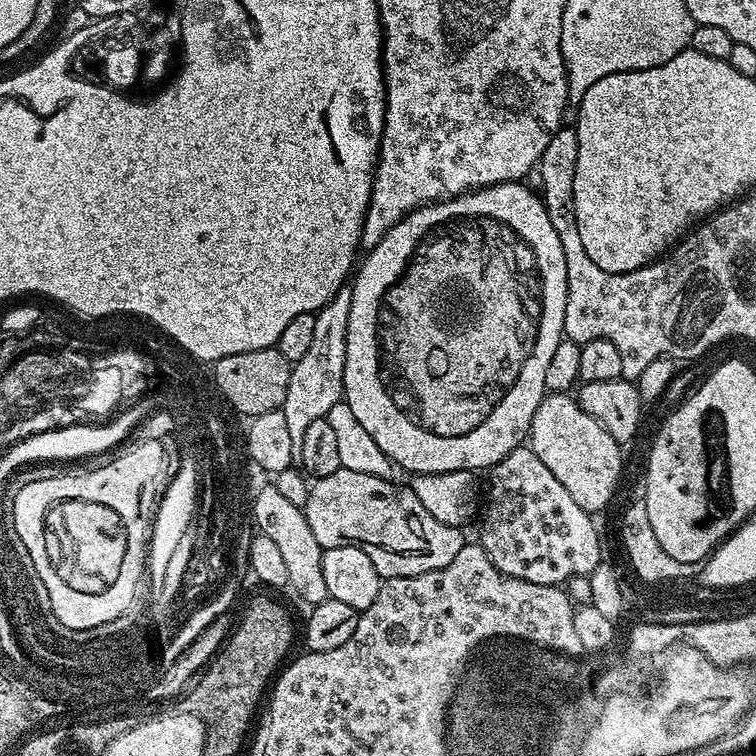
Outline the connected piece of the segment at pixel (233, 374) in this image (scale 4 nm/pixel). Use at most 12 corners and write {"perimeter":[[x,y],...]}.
{"perimeter":[[275,346],[221,356],[220,395],[249,418],[283,409],[292,365]]}

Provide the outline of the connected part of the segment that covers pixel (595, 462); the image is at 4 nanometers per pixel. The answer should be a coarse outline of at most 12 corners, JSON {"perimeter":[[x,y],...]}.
{"perimeter":[[548,394],[530,447],[590,514],[616,496],[622,445]]}

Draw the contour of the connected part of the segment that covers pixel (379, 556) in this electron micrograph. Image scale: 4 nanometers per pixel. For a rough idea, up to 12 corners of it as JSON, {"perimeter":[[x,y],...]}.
{"perimeter":[[340,467],[303,510],[321,548],[382,578],[450,566],[463,531],[411,487]]}

